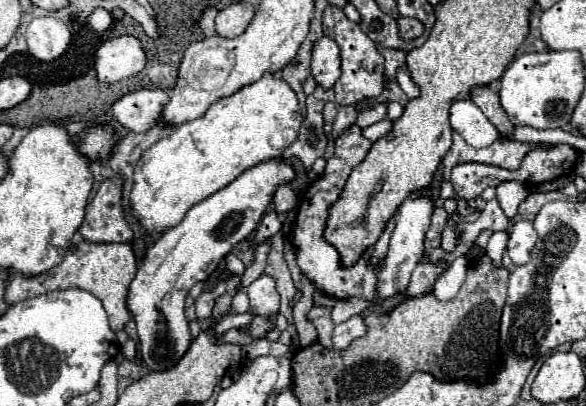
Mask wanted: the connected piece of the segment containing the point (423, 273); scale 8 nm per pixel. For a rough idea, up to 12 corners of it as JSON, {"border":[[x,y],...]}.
{"border":[[418,263],[404,295],[432,291],[446,263]]}

